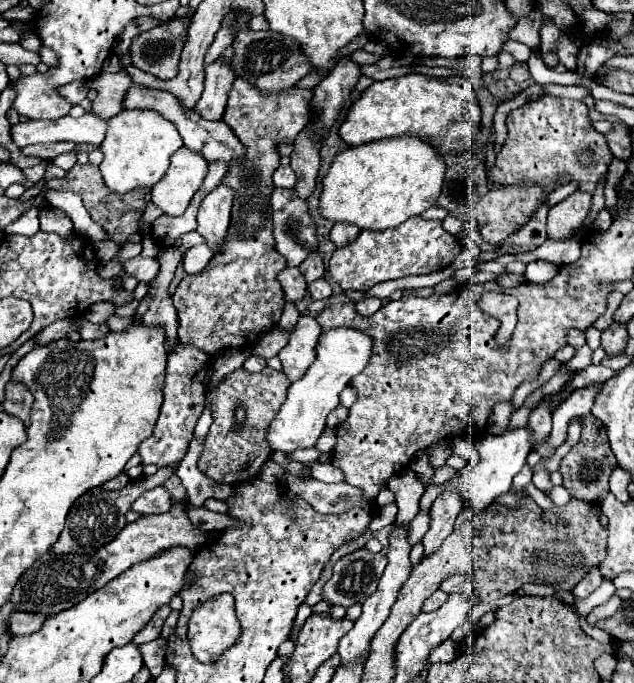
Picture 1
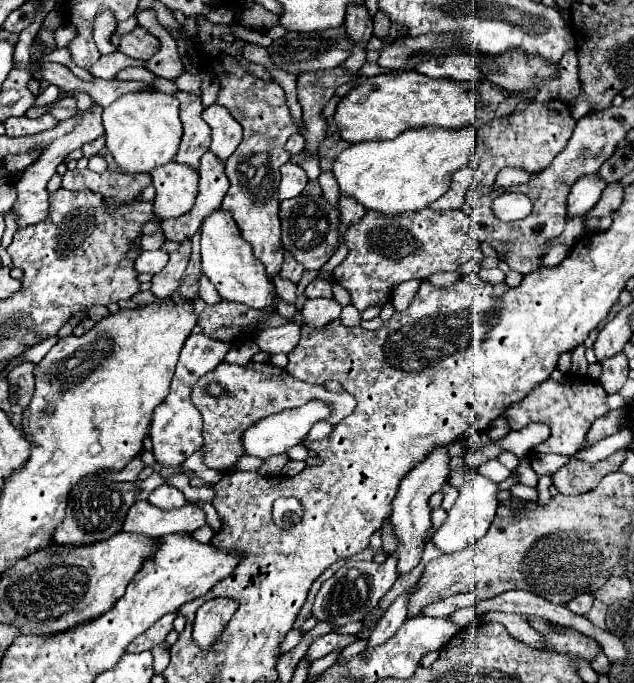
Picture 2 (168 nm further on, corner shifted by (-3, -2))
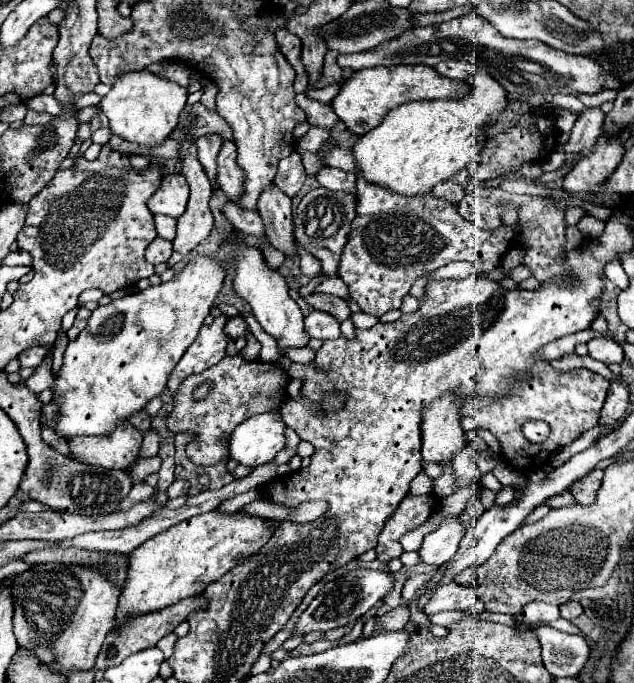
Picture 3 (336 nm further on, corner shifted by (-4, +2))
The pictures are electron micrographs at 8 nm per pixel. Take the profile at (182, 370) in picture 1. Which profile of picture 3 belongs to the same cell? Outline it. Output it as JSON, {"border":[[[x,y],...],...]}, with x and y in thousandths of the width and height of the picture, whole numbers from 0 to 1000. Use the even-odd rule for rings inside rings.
{"border":[[[342,463],[333,477],[320,477],[308,495],[308,501],[292,512],[289,524],[279,530],[273,545],[267,548],[263,565],[270,577],[282,568],[282,562],[308,545],[320,545],[333,536],[339,536],[345,527],[355,524],[355,507],[358,507],[358,489],[352,486],[358,466]]]}

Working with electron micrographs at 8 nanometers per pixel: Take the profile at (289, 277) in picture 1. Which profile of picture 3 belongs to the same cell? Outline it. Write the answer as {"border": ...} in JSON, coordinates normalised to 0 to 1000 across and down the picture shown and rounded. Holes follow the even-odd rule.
{"border":[[[434,269],[412,281],[405,293],[405,310],[415,319],[418,343],[431,363],[450,375],[468,375],[468,357],[462,348],[462,316],[459,290]]]}

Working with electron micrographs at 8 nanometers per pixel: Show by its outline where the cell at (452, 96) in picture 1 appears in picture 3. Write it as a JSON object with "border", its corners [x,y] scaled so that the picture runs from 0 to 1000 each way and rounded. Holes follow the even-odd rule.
{"border":[[[617,97],[617,100],[585,100],[585,102],[566,102],[557,105],[541,123],[535,138],[522,146],[522,158],[528,167],[544,179],[547,190],[573,199],[576,193],[595,187],[607,167],[648,146],[699,146],[699,143],[727,143],[737,138],[740,123],[702,114],[689,108],[686,100],[680,97]]]}

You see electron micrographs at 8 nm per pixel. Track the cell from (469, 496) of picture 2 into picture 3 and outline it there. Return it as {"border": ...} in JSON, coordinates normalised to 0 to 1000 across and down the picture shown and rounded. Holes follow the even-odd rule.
{"border":[[[721,755],[721,761],[708,761],[696,767],[696,773],[670,785],[661,802],[661,820],[677,829],[696,829],[708,823],[721,808],[730,782],[733,782],[733,773],[727,767],[727,755]]]}

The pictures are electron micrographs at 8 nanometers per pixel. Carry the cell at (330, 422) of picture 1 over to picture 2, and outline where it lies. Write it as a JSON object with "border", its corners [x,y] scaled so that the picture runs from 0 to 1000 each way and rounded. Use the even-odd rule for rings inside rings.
{"border":[[[350,530],[334,545],[319,551],[303,574],[303,589],[309,589],[309,597],[315,600],[319,615],[322,615],[322,653],[325,653],[322,679],[328,685],[338,685],[353,694],[366,691],[372,676],[382,668],[388,668],[388,659],[382,653],[382,635],[388,633],[391,624],[404,621],[416,609],[483,592],[492,580],[502,586],[517,586],[517,592],[524,592],[524,609],[516,612],[516,616],[524,622],[533,621],[549,606],[555,606],[555,600],[562,594],[562,586],[555,577],[549,577],[549,574],[524,577],[524,574],[511,571],[508,565],[473,559],[464,551],[457,551],[451,542],[442,542],[429,533],[394,530],[388,536],[375,536],[375,533]],[[331,559],[344,559],[356,571],[356,577],[353,580],[331,580],[325,574],[325,565]]]}

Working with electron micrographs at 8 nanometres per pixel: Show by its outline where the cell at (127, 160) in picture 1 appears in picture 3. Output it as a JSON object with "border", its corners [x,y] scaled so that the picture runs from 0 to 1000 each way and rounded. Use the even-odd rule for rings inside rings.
{"border":[[[235,102],[188,108],[175,123],[175,132],[159,143],[159,164],[172,173],[172,187],[178,196],[232,214],[251,214],[267,202],[282,179],[282,167],[295,149],[295,129],[238,108]]]}

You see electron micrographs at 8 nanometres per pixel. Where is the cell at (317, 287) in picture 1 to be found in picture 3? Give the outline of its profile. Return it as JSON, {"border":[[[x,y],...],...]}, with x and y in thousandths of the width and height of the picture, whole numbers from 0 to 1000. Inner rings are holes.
{"border":[[[494,454],[481,466],[481,483],[491,495],[503,495],[503,498],[528,498],[538,492],[535,471],[525,469],[525,463],[513,463],[513,457],[500,457],[500,454]]]}

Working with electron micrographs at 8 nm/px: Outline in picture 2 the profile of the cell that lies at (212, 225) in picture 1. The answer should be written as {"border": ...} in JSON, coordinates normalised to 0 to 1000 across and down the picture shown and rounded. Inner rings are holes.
{"border":[[[344,305],[322,319],[315,360],[319,360],[319,395],[341,419],[350,436],[385,442],[388,448],[397,451],[420,451],[429,445],[432,419],[420,407],[416,389],[404,384],[404,378],[397,375],[397,363],[382,351],[372,334],[372,322],[360,307],[353,310],[353,305]]]}

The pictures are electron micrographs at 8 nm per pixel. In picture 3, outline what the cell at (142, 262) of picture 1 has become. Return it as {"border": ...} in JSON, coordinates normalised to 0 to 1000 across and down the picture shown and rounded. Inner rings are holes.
{"border":[[[244,348],[244,351],[235,357],[229,378],[232,378],[232,384],[238,384],[238,387],[263,384],[263,381],[267,381],[267,375],[270,375],[270,369],[273,369],[270,363],[273,363],[273,357],[270,357],[267,351]]]}

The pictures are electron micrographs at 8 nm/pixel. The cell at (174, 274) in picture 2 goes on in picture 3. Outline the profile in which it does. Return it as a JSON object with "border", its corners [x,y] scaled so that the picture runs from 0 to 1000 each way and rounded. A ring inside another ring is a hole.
{"border":[[[292,205],[285,208],[289,211],[289,220],[285,220],[285,237],[289,237],[289,255],[301,272],[301,287],[298,287],[298,299],[295,299],[295,307],[292,313],[282,319],[282,328],[279,328],[279,346],[273,351],[273,375],[267,378],[267,389],[273,389],[276,384],[289,381],[292,375],[298,375],[304,369],[304,363],[311,357],[317,357],[333,334],[336,334],[336,316],[333,316],[333,307],[330,307],[330,293],[333,293],[333,264],[326,261],[317,237],[311,234],[311,217],[304,217],[304,205]]]}

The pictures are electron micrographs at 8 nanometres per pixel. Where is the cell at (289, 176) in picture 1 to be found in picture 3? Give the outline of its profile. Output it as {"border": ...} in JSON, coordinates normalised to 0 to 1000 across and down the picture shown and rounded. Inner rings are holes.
{"border":[[[462,223],[459,228],[446,231],[440,237],[434,264],[431,264],[453,287],[465,287],[472,281],[472,275],[481,266],[481,246],[475,237],[475,228],[468,223]]]}

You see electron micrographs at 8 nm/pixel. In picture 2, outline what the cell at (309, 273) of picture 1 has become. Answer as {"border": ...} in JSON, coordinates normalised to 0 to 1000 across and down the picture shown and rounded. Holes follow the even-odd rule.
{"border":[[[508,407],[492,410],[492,416],[486,416],[486,422],[483,422],[483,436],[498,436],[498,433],[524,436],[524,416]]]}

